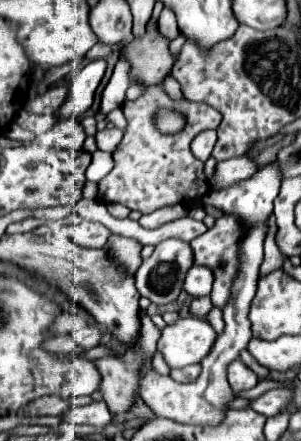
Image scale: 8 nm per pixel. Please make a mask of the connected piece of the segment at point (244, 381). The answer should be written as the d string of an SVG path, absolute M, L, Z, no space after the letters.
M238 358L238 360L234 360L234 364L230 364L230 368L228 368L228 384L230 384L230 388L232 388L234 392L238 392L238 390L248 390L248 388L254 388L254 386L258 384L258 376L256 376L250 368L246 368L246 366L242 364L242 360Z

